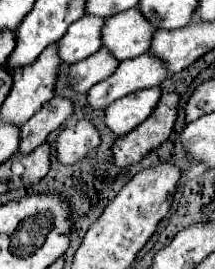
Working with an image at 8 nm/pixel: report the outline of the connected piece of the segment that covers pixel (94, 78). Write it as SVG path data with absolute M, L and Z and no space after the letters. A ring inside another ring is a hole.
M101 47L95 55L71 65L69 75L71 75L71 85L81 91L87 93L93 85L97 85L99 81L111 77L115 73L115 69L119 67L117 57L111 55L109 49Z

